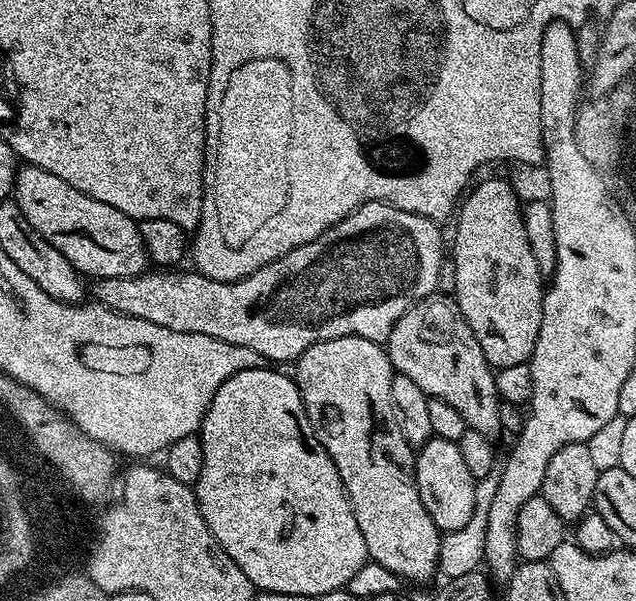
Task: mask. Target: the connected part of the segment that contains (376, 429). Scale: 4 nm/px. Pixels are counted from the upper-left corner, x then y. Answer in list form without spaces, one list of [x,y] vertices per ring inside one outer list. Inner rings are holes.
[[[360,337],[329,339],[321,343],[313,343],[313,347],[309,347],[299,356],[294,369],[293,380],[298,385],[299,394],[305,403],[305,411],[309,415],[309,423],[313,427],[321,447],[325,447],[329,459],[333,459],[333,463],[339,472],[339,478],[343,480],[343,489],[347,492],[351,510],[357,519],[357,527],[361,527],[361,539],[365,539],[368,558],[381,563],[381,567],[389,567],[389,571],[393,571],[393,575],[397,575],[400,582],[403,583],[407,583],[407,581],[427,581],[431,576],[436,576],[439,568],[439,538],[441,530],[433,523],[433,519],[429,519],[429,511],[425,511],[425,503],[421,503],[421,495],[415,486],[415,453],[413,452],[413,446],[405,443],[405,435],[401,435],[401,427],[397,427],[397,419],[395,418],[393,403],[391,402],[393,370],[391,361],[387,358],[386,348],[378,341],[370,341]]]

